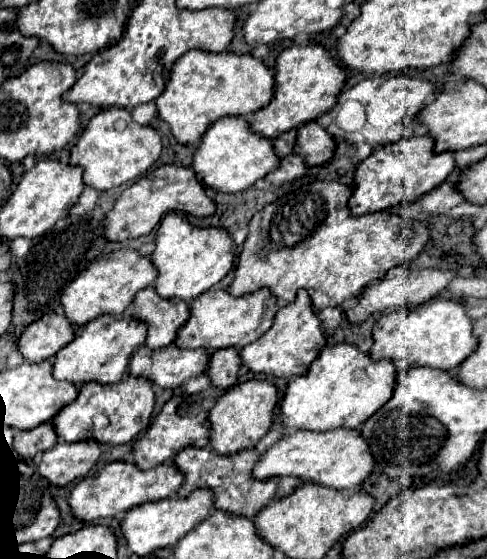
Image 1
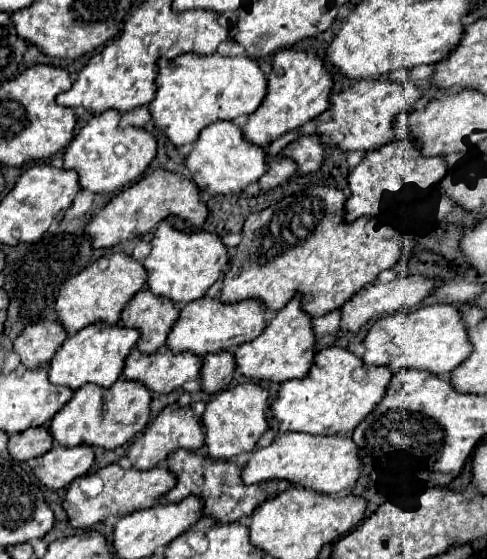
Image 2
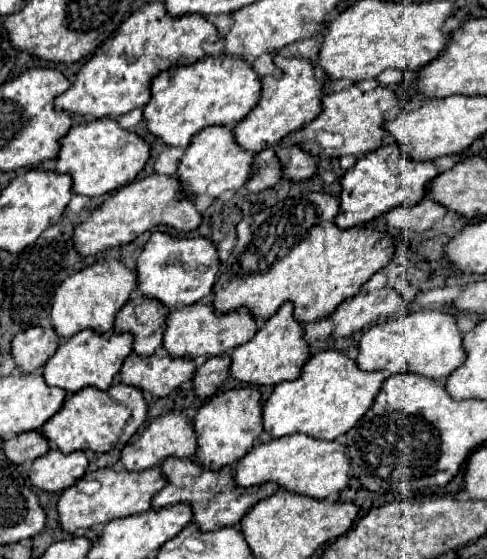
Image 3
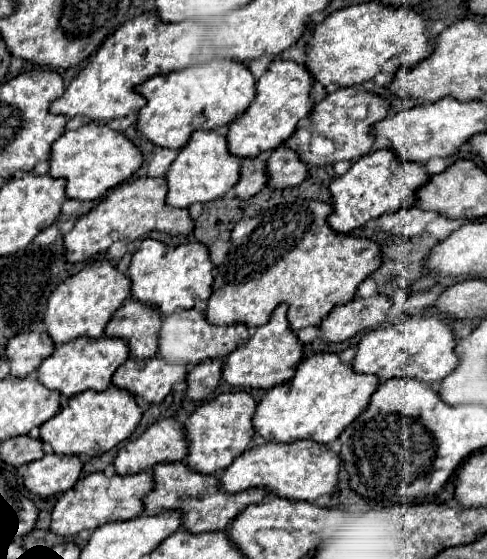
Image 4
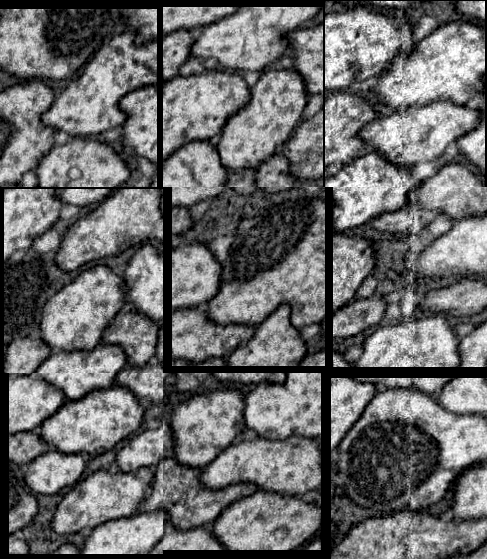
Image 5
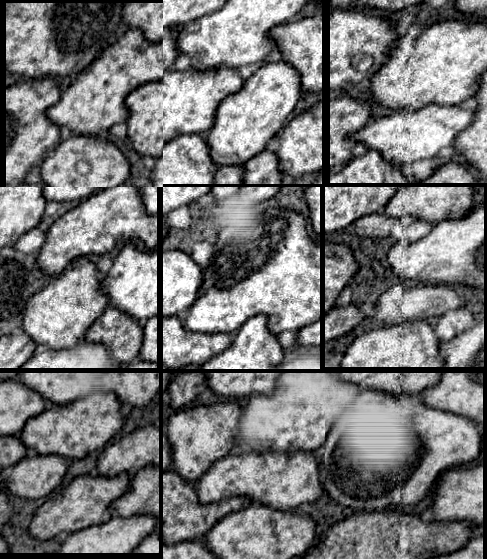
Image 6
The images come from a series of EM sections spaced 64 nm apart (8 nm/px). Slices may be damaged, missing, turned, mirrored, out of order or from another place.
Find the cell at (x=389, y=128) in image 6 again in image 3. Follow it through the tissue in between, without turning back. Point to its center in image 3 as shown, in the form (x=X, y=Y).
(x=447, y=126)

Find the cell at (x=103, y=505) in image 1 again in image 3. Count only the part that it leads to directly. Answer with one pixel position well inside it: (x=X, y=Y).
(x=125, y=493)

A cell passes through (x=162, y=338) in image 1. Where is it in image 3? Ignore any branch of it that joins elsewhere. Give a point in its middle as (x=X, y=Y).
(x=147, y=320)

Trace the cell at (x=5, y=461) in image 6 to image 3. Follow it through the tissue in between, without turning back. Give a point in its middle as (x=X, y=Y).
(x=23, y=448)

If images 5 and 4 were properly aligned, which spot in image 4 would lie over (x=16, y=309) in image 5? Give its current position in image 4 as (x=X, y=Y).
(x=13, y=307)

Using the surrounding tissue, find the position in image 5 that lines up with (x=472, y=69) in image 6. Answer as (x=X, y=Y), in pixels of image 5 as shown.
(x=464, y=73)

